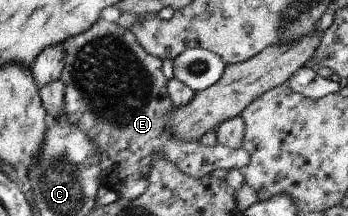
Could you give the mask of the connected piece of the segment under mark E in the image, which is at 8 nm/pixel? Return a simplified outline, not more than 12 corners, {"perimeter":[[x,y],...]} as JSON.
{"perimeter":[[100,19],[65,39],[63,112],[102,185],[136,199],[156,153],[196,179],[246,167],[176,141],[163,61]]}

